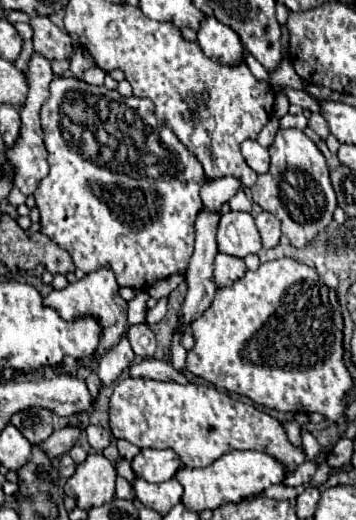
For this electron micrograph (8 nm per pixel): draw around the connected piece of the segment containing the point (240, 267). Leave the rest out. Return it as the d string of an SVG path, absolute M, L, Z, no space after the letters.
M216 255L216 263L214 263L214 277L216 277L216 285L218 287L228 287L232 285L236 279L240 279L246 271L244 259L232 257L232 255Z

